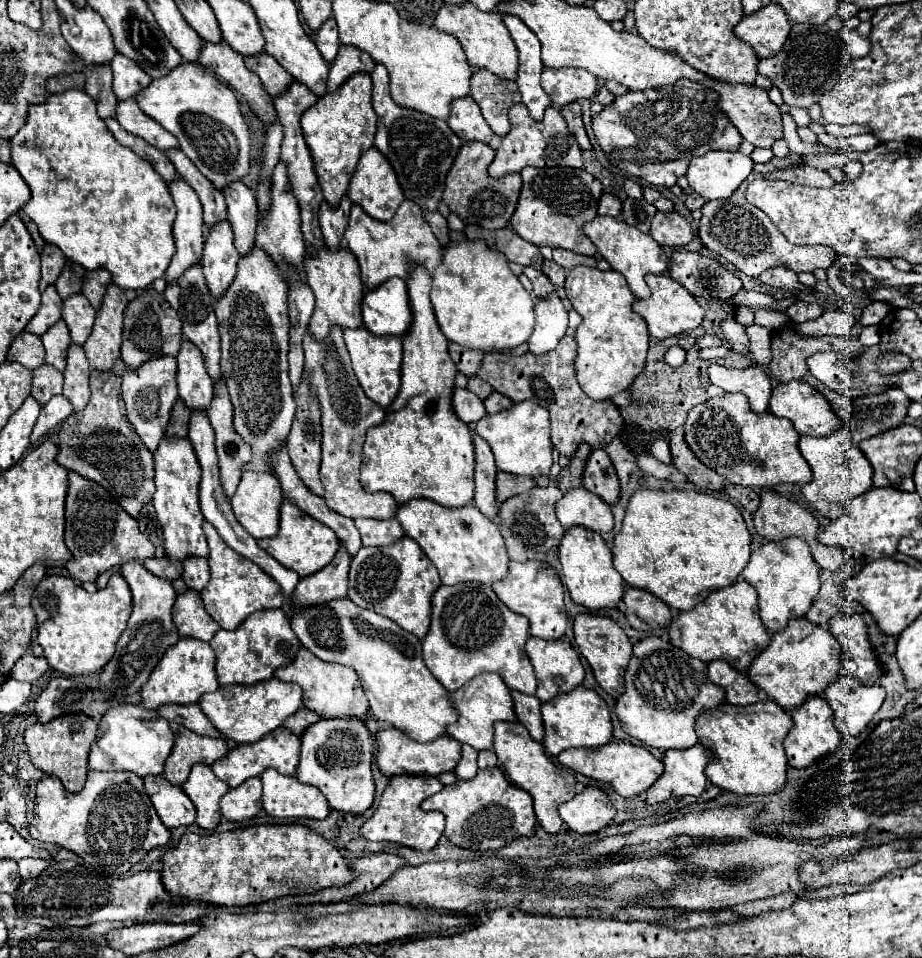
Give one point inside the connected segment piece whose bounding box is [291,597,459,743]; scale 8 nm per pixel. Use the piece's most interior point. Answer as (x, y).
(401, 690)

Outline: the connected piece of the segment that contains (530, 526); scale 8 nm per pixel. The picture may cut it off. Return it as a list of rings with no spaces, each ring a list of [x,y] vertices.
[[[533,487],[525,495],[515,495],[501,505],[501,511],[499,511],[501,525],[525,547],[539,551],[539,553],[547,553],[547,551],[559,547],[563,533],[565,533],[565,529],[561,527],[561,523],[555,517],[555,503],[561,497],[563,497],[563,493],[559,491],[559,487],[545,487],[545,489]]]

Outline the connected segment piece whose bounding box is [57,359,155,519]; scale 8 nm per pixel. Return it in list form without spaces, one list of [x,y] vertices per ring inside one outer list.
[[[121,359],[115,361],[111,371],[91,373],[91,401],[83,411],[77,411],[63,421],[59,431],[57,461],[65,469],[105,487],[119,501],[119,505],[137,519],[155,493],[153,453],[143,447],[143,441],[135,435],[125,417],[125,403],[119,397],[123,373],[125,363]]]

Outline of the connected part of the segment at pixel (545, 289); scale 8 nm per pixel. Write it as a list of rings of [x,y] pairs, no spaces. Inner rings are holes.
[[[527,267],[523,273],[525,273],[525,275],[531,279],[531,283],[533,283],[533,297],[535,297],[535,299],[545,299],[551,291],[555,291],[555,287],[551,285],[551,281],[545,277],[543,271],[535,271],[533,267]]]

